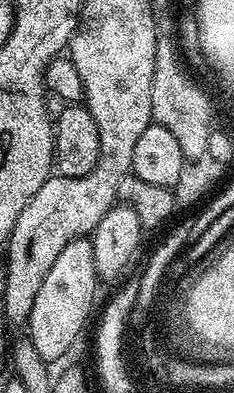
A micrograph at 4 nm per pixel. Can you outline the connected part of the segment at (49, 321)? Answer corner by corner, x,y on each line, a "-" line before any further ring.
81,238
70,242
66,250
58,254
54,266
50,266
28,315
26,335
34,342
34,350
38,350
44,360
55,362
71,350
72,343
79,338
80,331
92,316
92,307
96,304
96,284
98,277
91,239

